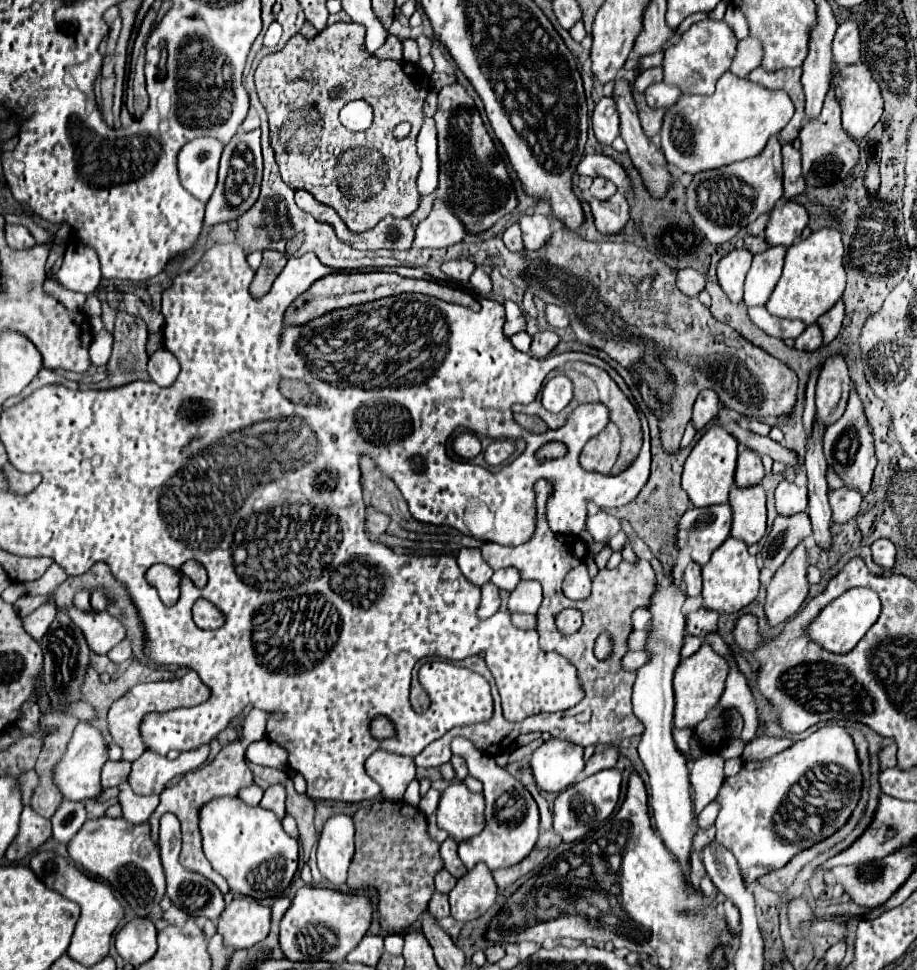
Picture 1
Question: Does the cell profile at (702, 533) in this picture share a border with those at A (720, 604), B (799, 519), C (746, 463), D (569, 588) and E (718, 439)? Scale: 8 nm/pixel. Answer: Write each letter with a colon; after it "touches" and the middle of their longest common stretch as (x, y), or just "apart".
A: touches (715, 550)
B: apart
C: apart
D: apart
E: touches (709, 505)

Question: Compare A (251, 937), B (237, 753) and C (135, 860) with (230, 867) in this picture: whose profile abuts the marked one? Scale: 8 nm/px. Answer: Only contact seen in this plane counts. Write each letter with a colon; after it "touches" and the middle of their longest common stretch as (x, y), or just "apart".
A: touches (248, 897)
B: touches (201, 839)
C: apart

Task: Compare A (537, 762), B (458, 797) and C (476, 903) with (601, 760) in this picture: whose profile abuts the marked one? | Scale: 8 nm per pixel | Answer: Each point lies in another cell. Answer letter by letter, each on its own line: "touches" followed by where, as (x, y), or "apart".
A: touches (583, 768)
B: apart
C: apart

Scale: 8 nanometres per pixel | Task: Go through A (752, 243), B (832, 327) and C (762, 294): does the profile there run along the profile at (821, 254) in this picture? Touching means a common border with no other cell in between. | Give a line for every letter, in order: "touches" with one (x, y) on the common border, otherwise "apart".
A: apart
B: touches (828, 310)
C: touches (779, 277)

